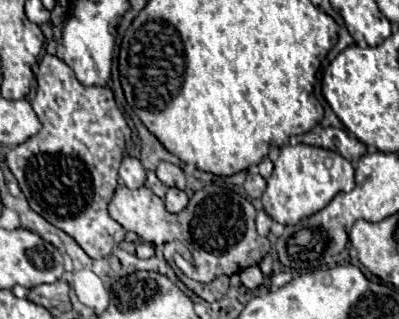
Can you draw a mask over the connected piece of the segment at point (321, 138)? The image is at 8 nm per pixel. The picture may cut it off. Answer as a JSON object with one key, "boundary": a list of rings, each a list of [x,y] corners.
{"boundary":[[[341,128],[311,130],[307,134],[297,136],[297,140],[303,142],[303,144],[309,144],[309,146],[319,146],[319,148],[327,148],[327,150],[339,152],[351,164],[355,164],[365,154],[365,146],[355,136],[351,136],[349,132],[345,132]]]}

